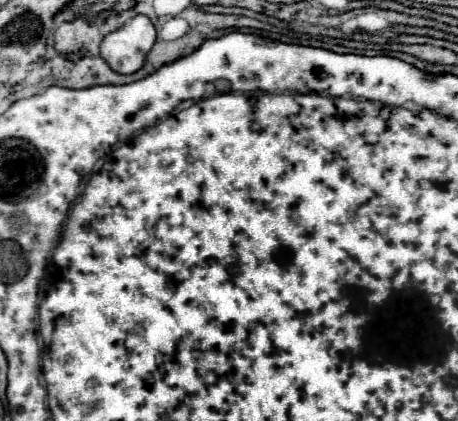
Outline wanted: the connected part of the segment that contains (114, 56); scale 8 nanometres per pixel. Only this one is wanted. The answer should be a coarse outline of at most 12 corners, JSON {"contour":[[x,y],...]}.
{"contour":[[146,15],[104,37],[102,59],[112,71],[142,69],[156,43]]}

